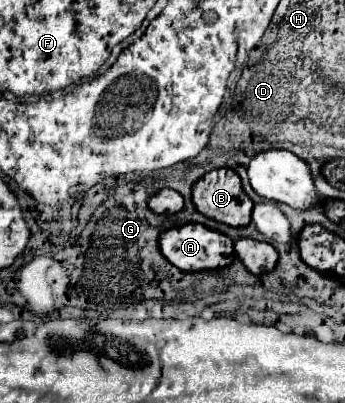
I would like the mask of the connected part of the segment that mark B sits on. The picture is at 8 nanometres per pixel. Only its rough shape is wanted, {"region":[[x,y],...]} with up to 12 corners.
{"region":[[232,169],[192,189],[196,209],[230,227],[250,225],[252,199]]}

